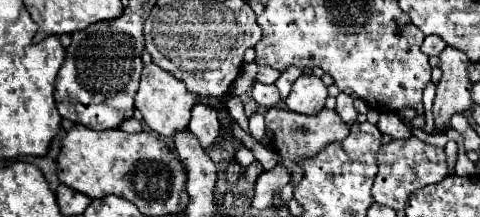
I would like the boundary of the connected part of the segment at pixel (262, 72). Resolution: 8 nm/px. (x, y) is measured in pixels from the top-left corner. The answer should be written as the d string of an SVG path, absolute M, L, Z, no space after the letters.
M260 66L256 80L258 80L258 82L264 82L264 84L274 84L274 82L278 80L278 76L280 76L278 70L274 70L274 68L270 68L270 66Z

